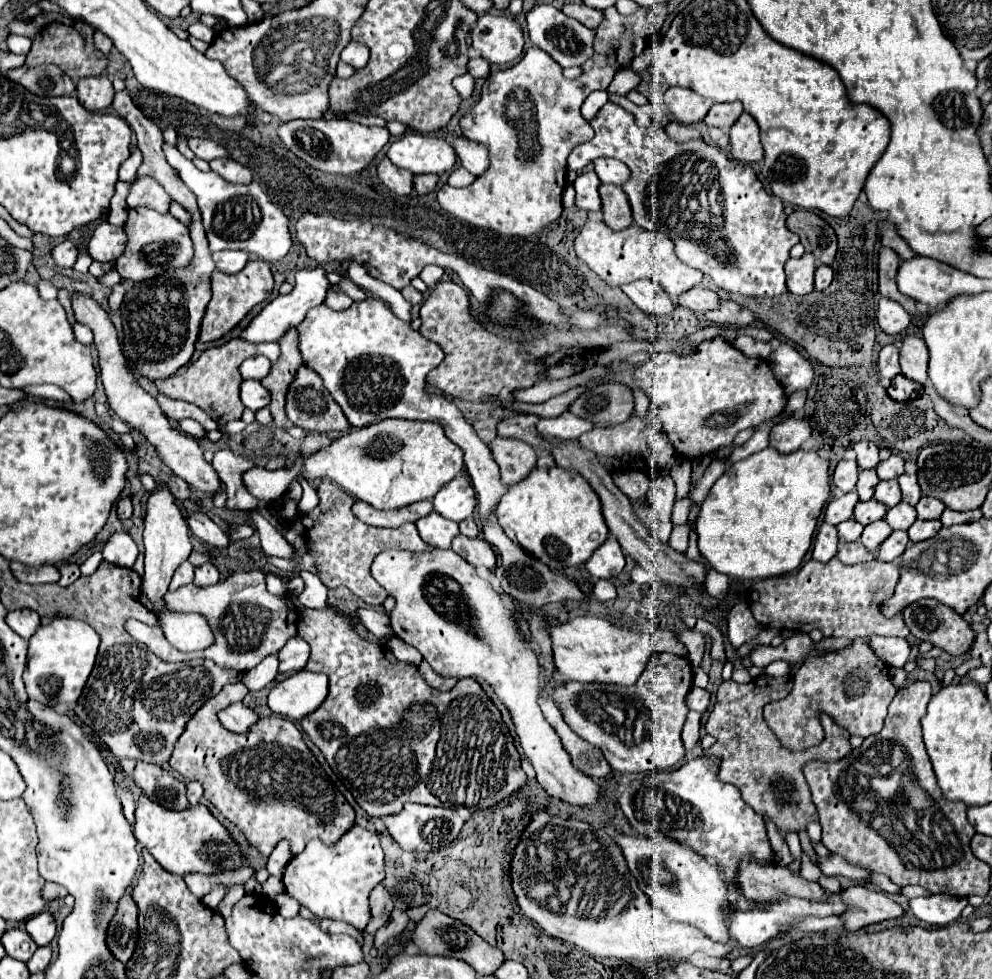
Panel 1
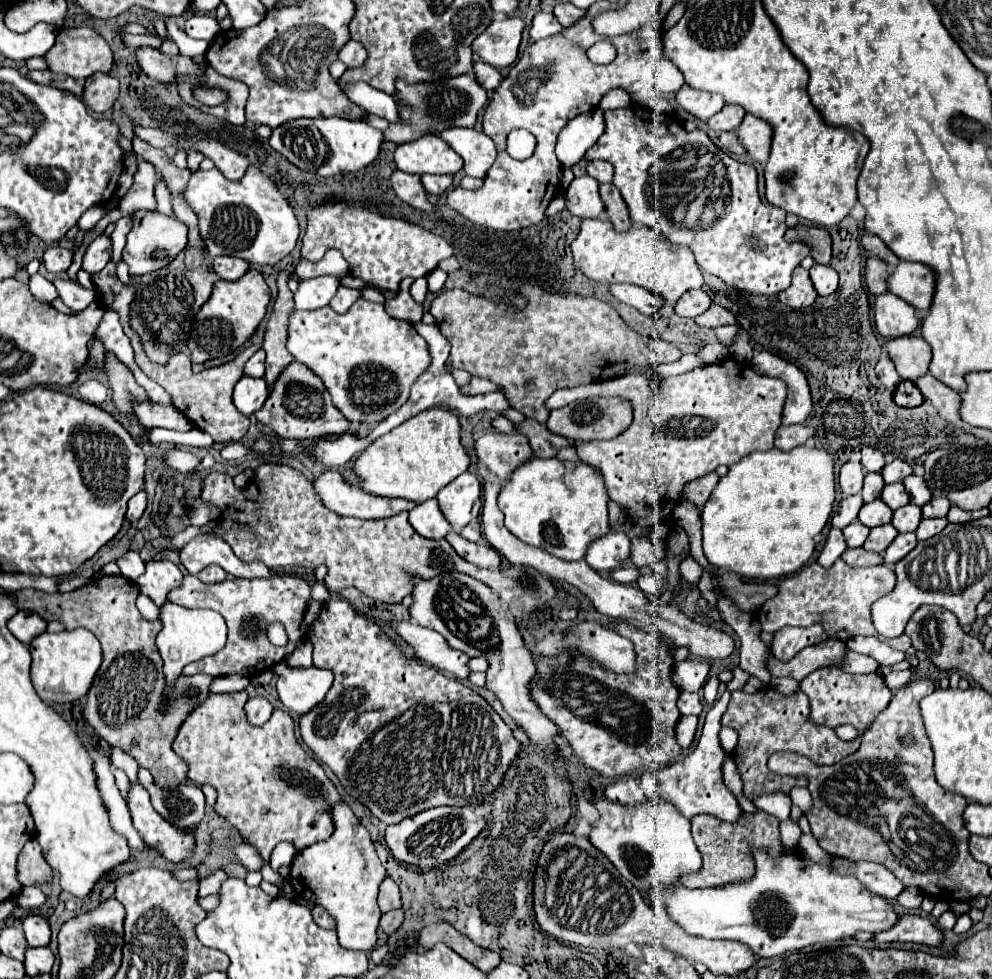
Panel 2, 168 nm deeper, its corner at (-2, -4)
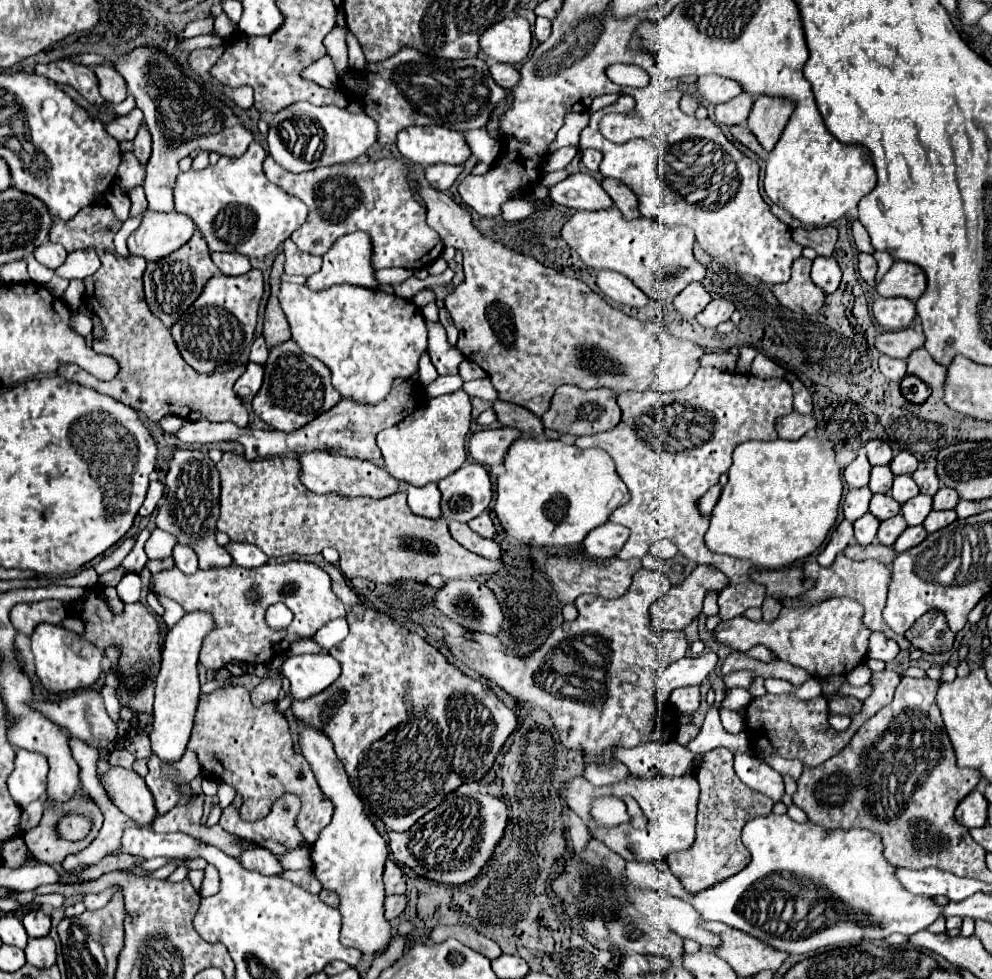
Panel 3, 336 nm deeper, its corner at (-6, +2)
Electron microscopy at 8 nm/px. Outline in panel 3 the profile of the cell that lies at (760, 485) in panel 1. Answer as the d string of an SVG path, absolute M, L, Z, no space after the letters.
M791 412L775 420L775 430L779 434L775 442L743 442L733 452L729 482L723 486L721 498L711 514L711 526L705 534L705 542L711 552L745 558L759 568L783 568L795 560L813 554L823 544L837 520L843 484L839 466L835 462L835 450L825 450L817 438L805 436L815 426L817 422L813 414L805 416Z

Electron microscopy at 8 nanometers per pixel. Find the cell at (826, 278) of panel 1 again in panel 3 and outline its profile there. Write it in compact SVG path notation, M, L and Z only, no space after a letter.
M817 256L813 260L813 268L811 268L811 278L813 282L825 292L831 294L839 288L841 282L841 268L837 264L835 258L825 258L825 256Z

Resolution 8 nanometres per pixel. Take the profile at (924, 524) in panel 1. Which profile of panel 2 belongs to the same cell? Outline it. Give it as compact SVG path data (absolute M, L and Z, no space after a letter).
M937 518L937 520L921 520L919 528L915 530L917 540L927 540L931 536L937 536L943 528L947 526L947 518Z

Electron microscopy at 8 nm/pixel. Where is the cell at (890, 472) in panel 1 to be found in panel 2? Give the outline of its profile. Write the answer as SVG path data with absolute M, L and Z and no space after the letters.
M893 460L891 464L887 464L887 466L881 470L885 484L899 482L899 480L903 480L905 476L909 476L911 472L913 472L911 466L909 466L907 462L903 462L903 460Z

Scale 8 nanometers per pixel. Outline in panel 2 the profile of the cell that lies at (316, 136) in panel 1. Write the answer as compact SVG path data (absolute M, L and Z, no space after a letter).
M299 118L277 126L269 138L269 144L281 152L297 168L319 174L319 176L337 176L347 172L357 172L369 166L383 144L383 132L365 124L353 122L347 118Z

